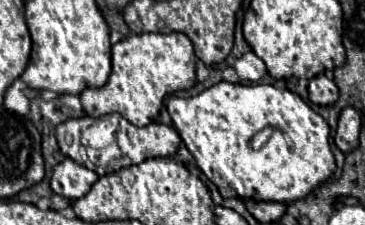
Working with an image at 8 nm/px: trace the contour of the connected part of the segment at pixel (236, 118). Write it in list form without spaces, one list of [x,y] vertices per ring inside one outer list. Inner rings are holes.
[[[218,82],[212,88],[200,92],[198,96],[190,98],[172,96],[166,106],[174,122],[174,128],[178,130],[190,154],[194,156],[198,168],[206,174],[208,180],[212,180],[218,186],[224,198],[254,198],[270,202],[300,200],[306,198],[336,168],[328,142],[330,136],[328,122],[320,114],[316,114],[298,94],[290,90],[278,90],[270,84]],[[266,126],[272,126],[274,134],[260,150],[254,150],[250,146],[250,140]]]

